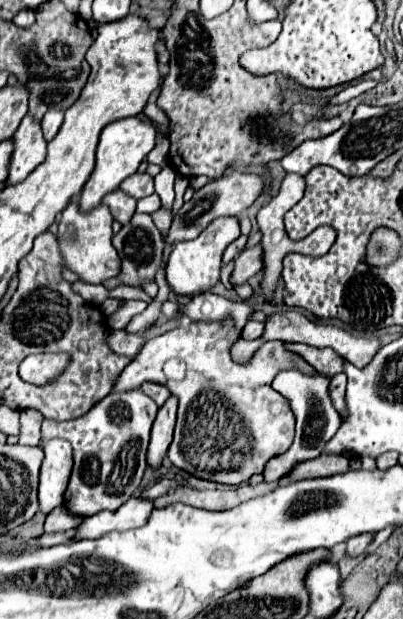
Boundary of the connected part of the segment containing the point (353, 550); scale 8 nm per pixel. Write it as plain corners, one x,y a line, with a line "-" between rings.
365,533
365,535
351,537
351,539
347,541
347,555
349,555
349,557
357,557
357,555
365,553
367,545
371,543
371,539
373,539
373,535
371,535
371,533
369,533
369,535

